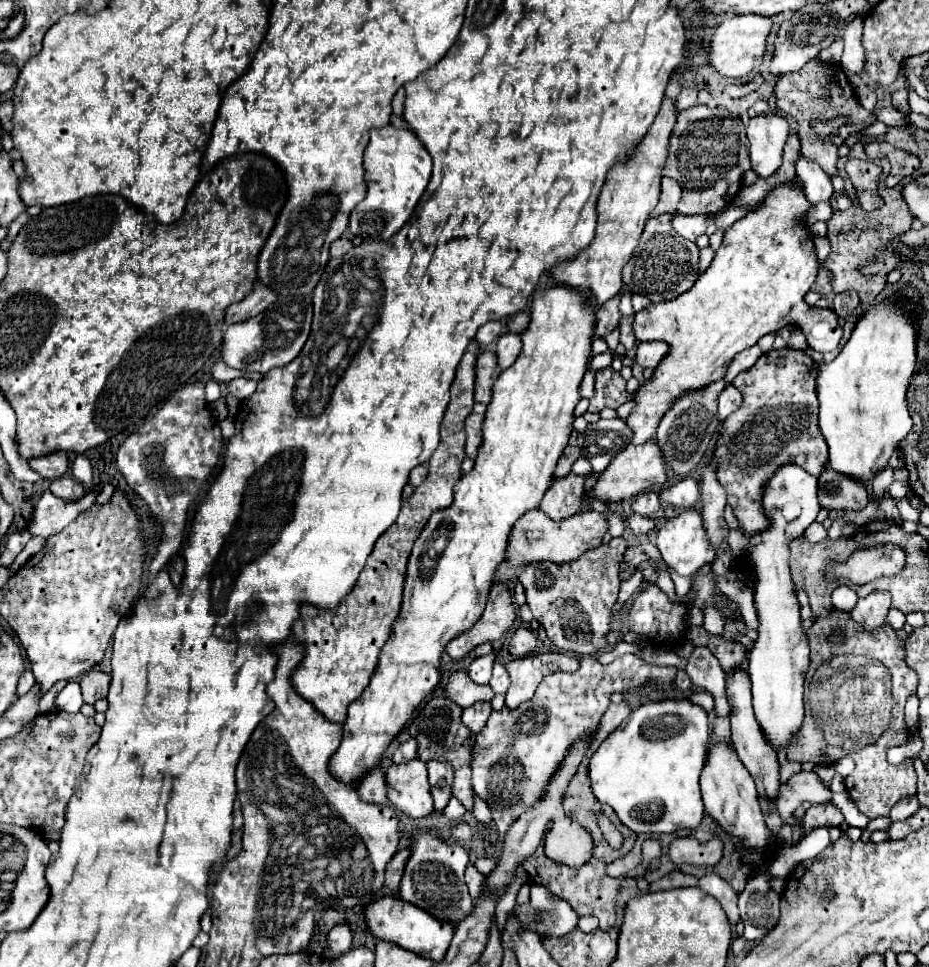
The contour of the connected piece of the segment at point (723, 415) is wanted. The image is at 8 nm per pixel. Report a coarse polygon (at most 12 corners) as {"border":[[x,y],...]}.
{"border":[[733,385],[719,395],[719,421],[735,413],[743,401]]}

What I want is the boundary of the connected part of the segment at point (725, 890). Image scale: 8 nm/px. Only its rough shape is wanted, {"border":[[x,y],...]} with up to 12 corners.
{"border":[[717,873],[699,879],[731,925],[739,923],[737,893]]}

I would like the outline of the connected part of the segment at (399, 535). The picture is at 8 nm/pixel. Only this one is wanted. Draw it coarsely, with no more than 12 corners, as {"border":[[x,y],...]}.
{"border":[[463,355],[427,479],[337,613],[303,609],[293,689],[333,723],[365,691],[413,541],[453,503],[473,413]]}

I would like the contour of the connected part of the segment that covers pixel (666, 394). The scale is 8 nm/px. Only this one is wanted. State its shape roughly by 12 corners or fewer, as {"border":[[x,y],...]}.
{"border":[[797,181],[725,231],[697,283],[635,315],[669,353],[633,395],[633,445],[763,335],[841,341]]}

